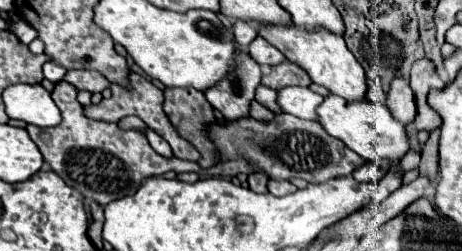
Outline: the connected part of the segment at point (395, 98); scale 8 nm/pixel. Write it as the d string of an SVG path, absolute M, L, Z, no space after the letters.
M396 77L390 83L388 91L388 103L390 111L394 111L396 119L402 119L402 123L410 123L416 117L416 103L414 103L414 93L408 85L406 79Z

